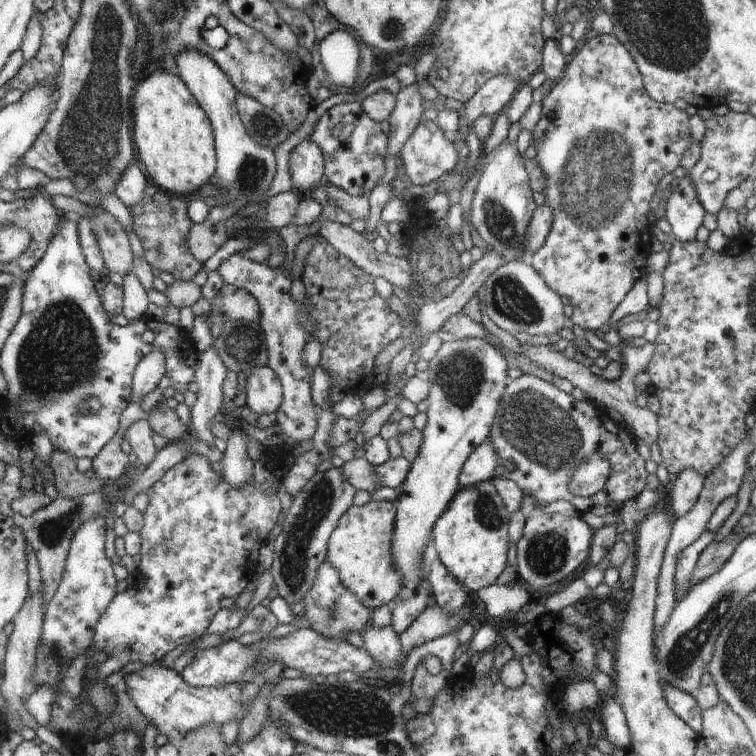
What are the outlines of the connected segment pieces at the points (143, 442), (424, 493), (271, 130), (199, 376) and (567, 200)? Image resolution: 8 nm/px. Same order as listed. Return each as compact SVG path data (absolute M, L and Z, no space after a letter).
M146 418L130 424L124 432L124 439L137 456L135 469L146 468L154 460L158 450L153 441L153 433Z
M476 337L444 341L436 355L429 360L427 371L431 389L422 407L428 416L427 425L422 431L423 443L418 458L411 462L410 470L401 484L398 497L394 502L397 511L391 542L391 555L393 565L396 572L401 574L403 583L400 592L391 603L391 627L398 636L403 634L433 600L427 576L424 575L422 568L422 561L426 560L424 551L428 548L430 540L433 539L431 532L434 523L447 509L452 497L459 490L459 476L464 463L474 452L474 449L490 436L500 398L502 398L507 384L512 380L508 377L508 370L509 366L499 349L488 341Z
M242 93L237 94L235 103L244 128L257 145L277 147L288 138L283 118L271 108Z
M213 346L206 352L199 353L198 358L193 381L198 385L199 392L196 394L196 403L190 408L191 423L194 426L192 437L211 446L215 434L210 426L212 420L220 416L223 408L225 398L222 383L228 370Z
M612 34L585 38L578 41L576 49L569 57L569 63L564 69L563 75L557 80L556 86L546 92L541 101L540 120L534 126L532 144L536 146L537 155L535 159L545 174L546 186L543 194L545 202L553 212L552 226L550 227L545 243L529 259L529 263L538 271L544 282L555 290L560 296L566 296L573 306L573 315L570 317L573 324L579 325L586 330L600 330L604 324L609 322L612 312L618 308L618 304L626 298L631 288L646 274L648 255L651 253L650 246L652 235L652 224L648 220L651 210L650 201L658 182L672 172L679 164L682 155L689 149L694 139L688 130L689 117L685 111L678 109L674 103L659 103L650 98L646 92L642 75L636 66L632 55L625 46Z

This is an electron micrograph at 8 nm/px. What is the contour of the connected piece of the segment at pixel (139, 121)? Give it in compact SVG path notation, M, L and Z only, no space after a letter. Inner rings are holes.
M163 68L142 75L135 86L131 104L134 144L148 172L148 181L157 184L166 193L184 197L212 180L217 167L213 128L208 116L178 75L168 73Z

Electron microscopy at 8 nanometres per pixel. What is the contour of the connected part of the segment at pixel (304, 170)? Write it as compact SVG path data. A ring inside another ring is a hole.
M309 136L291 150L289 173L293 189L301 195L307 195L324 176L324 155Z

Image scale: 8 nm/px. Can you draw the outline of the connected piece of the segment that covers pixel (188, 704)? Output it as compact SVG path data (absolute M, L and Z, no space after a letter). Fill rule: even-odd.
M159 663L144 665L124 678L125 687L137 710L146 717L147 724L156 726L158 734L164 734L170 743L178 744L184 736L204 725L216 723L219 728L234 718L243 719L251 705L242 706L240 683L221 687L190 686L174 669L167 669Z

